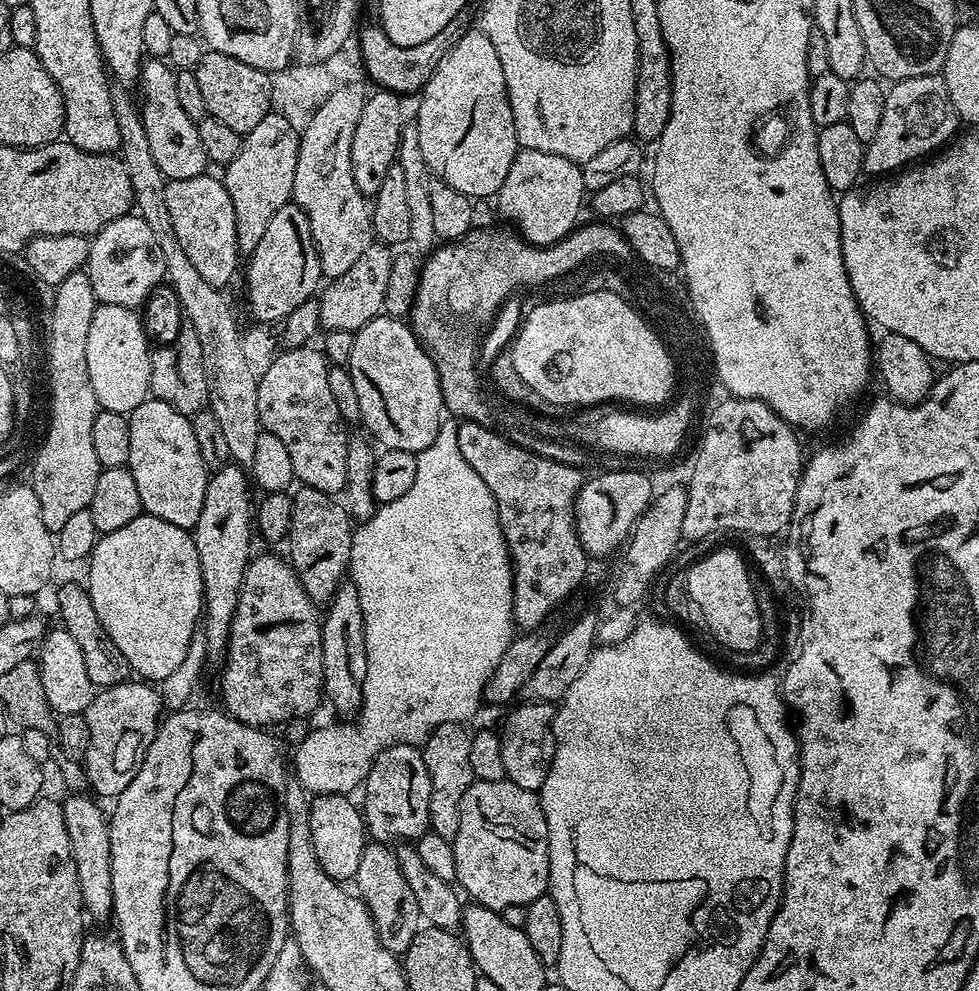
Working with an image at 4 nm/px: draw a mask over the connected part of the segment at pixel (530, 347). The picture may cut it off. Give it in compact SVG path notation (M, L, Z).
M584 290L579 294L569 294L560 298L557 305L549 304L541 308L540 313L533 314L531 322L524 328L523 334L518 334L517 347L513 350L516 356L517 369L523 374L522 382L526 382L530 386L530 390L534 390L534 394L538 394L544 399L545 404L563 404L571 406L571 404L604 404L607 400L625 400L625 405L640 406L636 404L650 404L650 406L660 406L660 396L665 396L668 391L670 380L670 369L668 369L668 356L662 355L662 350L658 346L654 346L652 340L652 332L646 330L649 321L639 316L634 309L631 308L629 301L625 299L621 293L613 290Z

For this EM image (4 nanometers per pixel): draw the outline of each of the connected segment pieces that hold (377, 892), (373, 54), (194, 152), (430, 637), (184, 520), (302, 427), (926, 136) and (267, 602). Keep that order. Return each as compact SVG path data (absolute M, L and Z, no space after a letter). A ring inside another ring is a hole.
M365 843L354 877L354 888L372 915L380 944L386 946L386 950L391 952L405 953L410 942L414 940L416 932L421 929L422 921L418 902L414 902L414 893L411 892L410 885L406 883L406 878L402 878L398 858L387 843Z
M378 22L361 23L358 28L358 39L367 79L372 79L383 91L397 94L416 94L423 90L426 82L434 74L438 62L442 62L442 58L451 50L454 43L453 37L444 34L430 38L418 46L398 46L390 42L386 30Z
M148 58L140 65L138 77L138 109L144 123L147 141L158 170L168 180L181 180L205 175L209 167L206 150L198 139L197 121L191 120L178 103L178 93L174 87L176 72L163 59Z
M444 418L440 421L438 438L426 450L418 453L418 474L414 474L414 486L402 494L402 498L394 498L394 502L386 502L379 505L370 519L363 521L353 531L352 545L350 546L350 583L358 590L358 598L362 602L362 618L364 619L364 633L366 634L366 682L364 683L364 702L360 706L357 724L352 722L340 722L344 724L328 724L325 728L316 728L296 748L296 772L295 779L300 781L310 794L348 794L351 788L359 789L364 779L368 777L370 766L374 758L383 748L389 748L395 744L423 745L428 735L438 726L446 722L468 722L468 719L479 710L484 700L484 687L490 682L494 670L498 670L498 662L502 662L502 656L506 654L506 646L517 635L518 625L512 619L512 557L508 555L508 543L502 534L502 526L498 518L498 510L494 502L494 494L478 478L474 466L462 458L462 450L458 450L457 421L452 418Z
M155 398L143 400L128 416L130 426L130 458L126 467L134 474L134 482L138 485L138 498L142 498L142 509L147 515L162 518L162 522L170 522L170 526L178 526L189 530L195 529L198 514L202 514L202 502L206 498L206 486L210 470L202 462L202 454L198 454L198 438L194 438L192 421L174 406Z
M284 348L268 364L268 369L259 373L257 382L257 410L261 429L273 432L290 453L290 463L294 466L294 477L303 487L322 490L329 494L344 492L346 483L346 450L350 439L344 419L338 414L338 402L334 402L334 393L330 390L328 369L330 361L323 351L302 348Z
M943 75L895 81L884 93L882 123L864 149L864 172L872 175L869 177L880 178L909 167L913 162L943 149L953 139L951 136L956 132L956 124L958 117Z
M253 555L238 594L228 643L222 653L224 669L220 672L220 700L223 711L238 722L267 729L268 724L284 724L308 716L324 695L322 674L322 616L306 594L291 563L283 555Z

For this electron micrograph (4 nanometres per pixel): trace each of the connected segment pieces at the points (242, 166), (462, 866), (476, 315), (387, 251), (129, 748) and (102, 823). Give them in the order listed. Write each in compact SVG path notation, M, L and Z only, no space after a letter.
M268 112L266 118L241 139L238 158L223 169L222 179L230 194L230 202L234 202L234 226L238 230L241 253L250 254L254 246L258 246L270 218L292 200L300 138L301 133L286 122L280 112Z
M507 778L494 782L473 779L466 794L462 794L458 834L452 841L452 849L456 867L455 883L462 892L464 887L463 895L468 895L469 901L503 913L506 906L526 906L534 902L534 898L549 891L548 827L540 797L530 790L522 790L522 786L510 782Z
M608 222L596 223L600 224L581 223L558 243L543 246L528 243L507 227L476 226L460 240L441 243L429 255L433 256L423 261L410 327L430 362L434 362L445 409L453 417L475 424L484 420L484 404L480 404L480 396L476 396L476 382L481 374L472 376L472 356L476 356L476 340L480 340L480 332L484 332L492 308L496 308L500 296L504 296L504 292L494 292L494 272L508 272L508 288L512 288L512 284L520 284L520 280L556 276L556 272L580 264L588 252L616 252L616 256L632 260L634 253L623 231L619 227L611 228Z
M372 243L366 254L362 254L362 258L358 258L358 262L354 262L354 266L346 270L346 274L331 281L327 285L329 288L325 287L319 293L321 329L328 332L346 330L355 334L362 326L366 326L373 318L384 312L386 285L390 279L390 262L393 255L393 249L389 245Z
M132 678L122 684L115 684L109 688L101 688L96 697L90 702L90 706L82 713L90 726L90 734L93 736L92 745L86 750L82 758L82 767L88 773L89 785L94 789L95 795L115 798L130 786L134 774L144 761L144 756L150 750L150 746L156 737L156 729L162 723L162 705L159 691L151 683L141 682Z
M68 794L62 800L66 834L70 834L70 850L74 870L78 870L78 886L82 894L85 913L96 920L112 916L112 887L110 886L110 830L109 817L88 794Z

